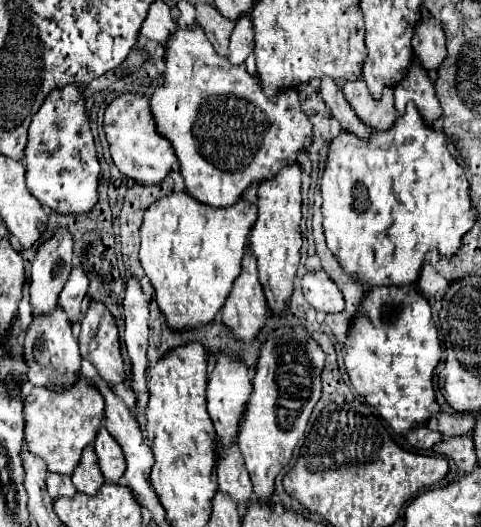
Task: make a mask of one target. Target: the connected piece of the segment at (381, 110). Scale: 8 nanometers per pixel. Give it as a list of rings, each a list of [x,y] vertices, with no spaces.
[[[357,75],[355,79],[347,79],[343,85],[345,97],[349,99],[351,107],[357,111],[357,115],[371,127],[391,127],[393,119],[397,119],[397,109],[393,105],[393,87],[385,85],[381,99],[375,99],[365,83],[363,75]]]

